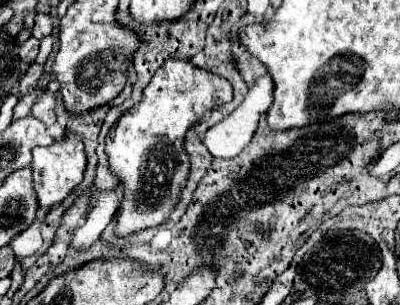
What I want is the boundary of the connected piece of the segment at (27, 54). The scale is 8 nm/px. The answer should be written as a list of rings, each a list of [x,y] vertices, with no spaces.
[[[29,37],[29,39],[21,45],[19,57],[21,57],[25,63],[31,63],[31,61],[35,61],[37,53],[39,53],[39,41],[37,41],[35,37]]]

